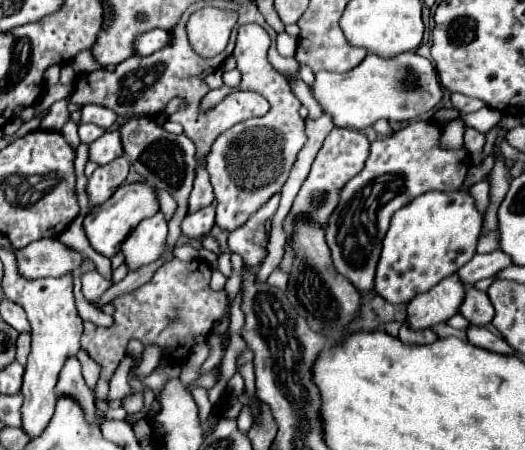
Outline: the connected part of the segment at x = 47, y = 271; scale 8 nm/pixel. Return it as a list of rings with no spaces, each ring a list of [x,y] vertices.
[[[40,239],[16,251],[18,257],[18,271],[26,279],[40,279],[40,277],[62,277],[66,273],[74,273],[80,269],[84,257],[68,249],[58,239]]]

